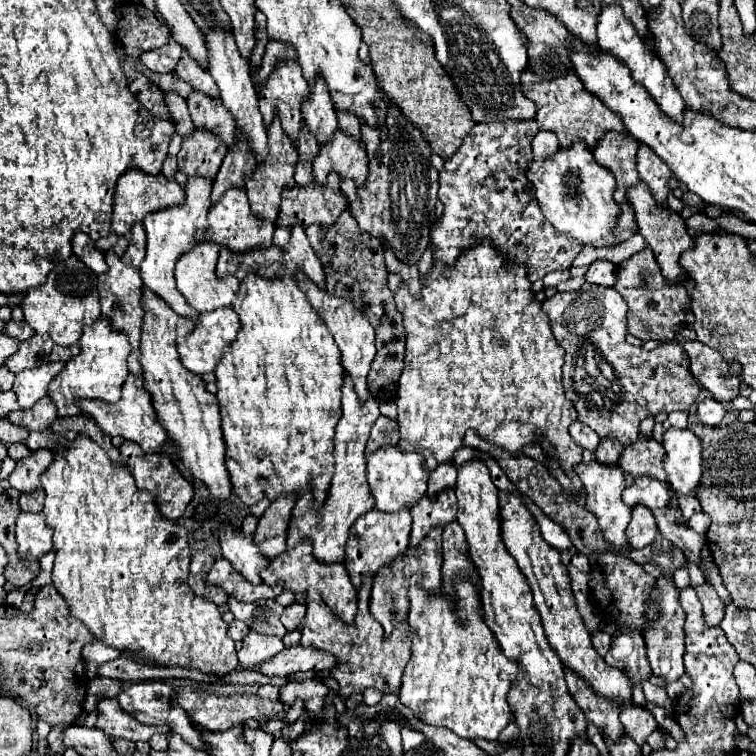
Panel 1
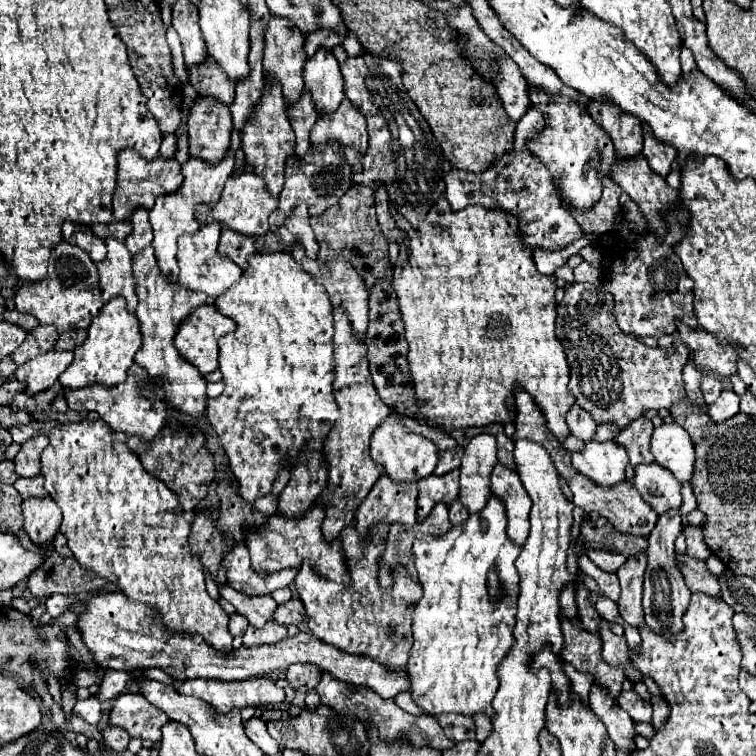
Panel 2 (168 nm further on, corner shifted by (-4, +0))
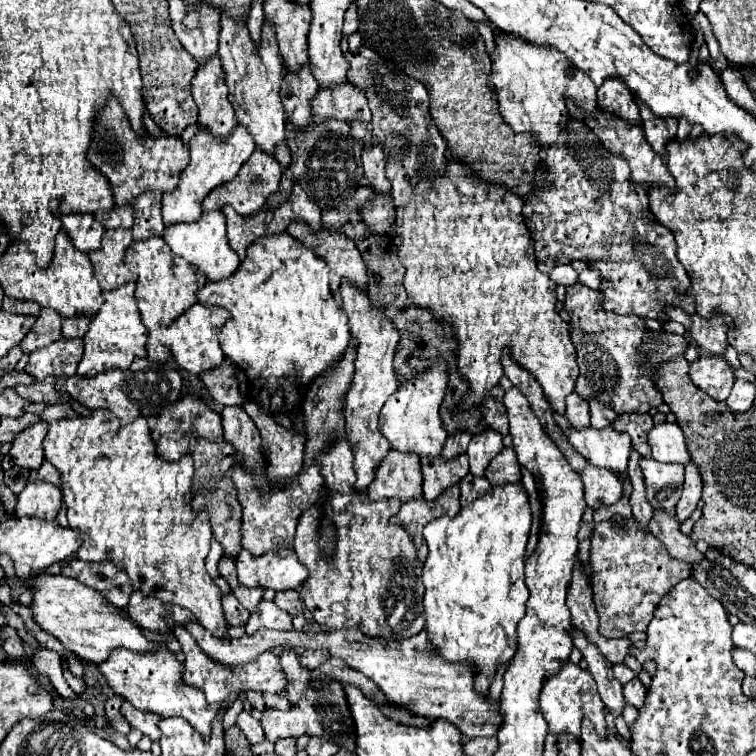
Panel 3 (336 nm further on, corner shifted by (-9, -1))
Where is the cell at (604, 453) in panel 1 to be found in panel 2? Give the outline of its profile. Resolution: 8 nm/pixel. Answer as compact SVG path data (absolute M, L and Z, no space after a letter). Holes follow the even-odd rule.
M599 425L599 427L597 427L597 435L595 435L595 439L597 439L599 443L613 441L613 439L617 437L617 431L621 431L621 429L615 427L615 425Z

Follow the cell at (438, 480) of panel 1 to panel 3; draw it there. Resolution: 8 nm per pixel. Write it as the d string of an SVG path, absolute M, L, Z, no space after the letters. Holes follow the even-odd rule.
M456 432L456 434L450 434L448 440L446 440L446 444L444 444L444 448L442 448L442 456L454 458L454 456L466 452L470 438L472 438L470 432Z

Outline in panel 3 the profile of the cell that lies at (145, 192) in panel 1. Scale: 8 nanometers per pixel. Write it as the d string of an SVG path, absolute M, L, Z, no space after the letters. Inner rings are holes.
M114 96L106 100L102 112L98 112L94 120L94 136L86 158L110 182L116 208L132 202L144 190L170 192L178 184L180 172L190 162L188 146L178 136L162 132L158 138L152 134L144 134L140 138L138 134L134 134L130 122L126 120L126 112L122 112L122 106L118 104L118 100L114 100Z

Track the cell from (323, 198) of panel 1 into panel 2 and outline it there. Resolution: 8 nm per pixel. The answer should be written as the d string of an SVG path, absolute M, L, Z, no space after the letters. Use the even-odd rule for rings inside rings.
M329 143L327 151L317 151L315 147L311 147L307 153L307 159L303 159L303 161L297 161L295 157L291 157L287 161L287 169L285 169L285 187L279 195L279 207L277 207L275 215L269 217L271 231L277 231L277 227L281 227L285 217L289 217L289 211L293 211L293 207L301 201L307 203L309 215L321 215L325 209L329 209L333 203L337 203L341 199L341 195L351 187L349 181L351 181L351 167L347 165L341 147L337 147L333 143Z

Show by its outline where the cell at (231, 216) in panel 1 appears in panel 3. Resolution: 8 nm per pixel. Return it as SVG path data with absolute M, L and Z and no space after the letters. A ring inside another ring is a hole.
M256 148L250 156L250 160L246 160L246 164L240 168L240 174L236 176L236 180L230 180L218 188L214 188L210 194L204 199L202 203L203 211L210 211L222 208L222 206L232 206L238 214L242 216L248 216L248 214L256 214L264 204L266 204L266 198L270 194L274 194L278 190L278 184L280 184L280 176L282 176L282 170L280 170L280 164L278 160Z

